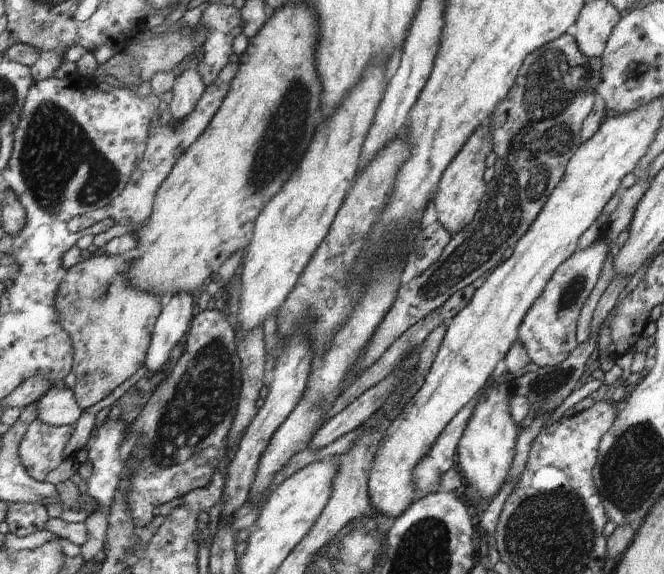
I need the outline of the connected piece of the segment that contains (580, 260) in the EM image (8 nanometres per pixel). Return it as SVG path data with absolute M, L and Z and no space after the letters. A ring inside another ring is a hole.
M604 234L588 249L577 250L572 254L555 271L542 295L524 316L517 339L525 347L532 363L552 368L560 365L577 348L577 321L588 296L598 284L600 272L609 254L608 246L609 241Z

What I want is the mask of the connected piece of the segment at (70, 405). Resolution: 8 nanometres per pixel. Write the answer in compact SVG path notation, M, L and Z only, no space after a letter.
M60 384L52 386L36 403L37 419L50 426L73 426L83 410L78 407L73 391Z

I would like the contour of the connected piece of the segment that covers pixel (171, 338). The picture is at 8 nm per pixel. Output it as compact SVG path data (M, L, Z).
M185 293L173 295L164 301L145 357L144 366L151 377L156 379L165 370L170 352L187 337L190 322L195 318L195 303L196 299Z

